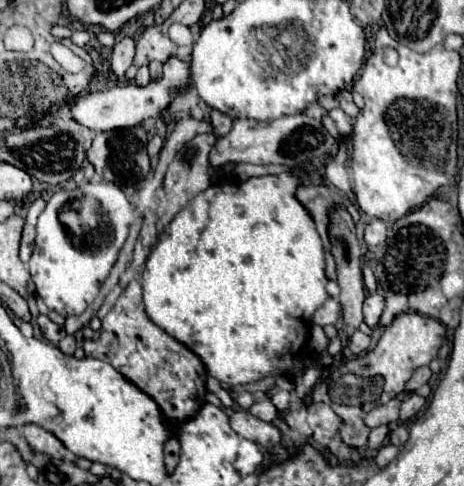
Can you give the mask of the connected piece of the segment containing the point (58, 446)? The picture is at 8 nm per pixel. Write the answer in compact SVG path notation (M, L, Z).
M26 425L26 427L22 427L22 435L26 437L32 451L50 455L54 459L64 459L64 455L66 455L64 445L54 435L48 435L48 431L44 431L36 425Z

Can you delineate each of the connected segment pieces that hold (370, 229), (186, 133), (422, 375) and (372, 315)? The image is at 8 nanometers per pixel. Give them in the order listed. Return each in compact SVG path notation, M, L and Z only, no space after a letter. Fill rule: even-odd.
M372 219L366 223L366 229L364 229L364 241L366 245L378 245L386 239L386 225L384 221L380 219Z
M184 117L176 123L174 131L168 135L162 151L160 151L160 161L158 161L158 167L154 169L154 175L152 175L152 181L160 187L162 185L162 179L164 179L164 173L166 173L166 167L168 163L174 159L174 155L178 153L178 149L188 143L190 139L194 139L196 135L200 133L210 133L212 131L212 123L210 121L204 121L204 119L194 119L194 117Z
M420 367L420 369L416 369L416 371L414 371L414 375L412 375L412 379L406 383L404 393L414 393L420 385L428 383L430 375L432 375L432 373L430 373L430 367Z
M370 293L364 301L364 323L374 329L378 325L382 311L384 311L384 297L378 293Z

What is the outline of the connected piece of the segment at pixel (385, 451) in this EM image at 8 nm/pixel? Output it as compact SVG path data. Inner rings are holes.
M388 443L388 445L380 447L380 451L378 451L378 455L376 455L376 465L378 465L378 467L386 467L396 455L398 455L398 447L396 447L396 445Z

